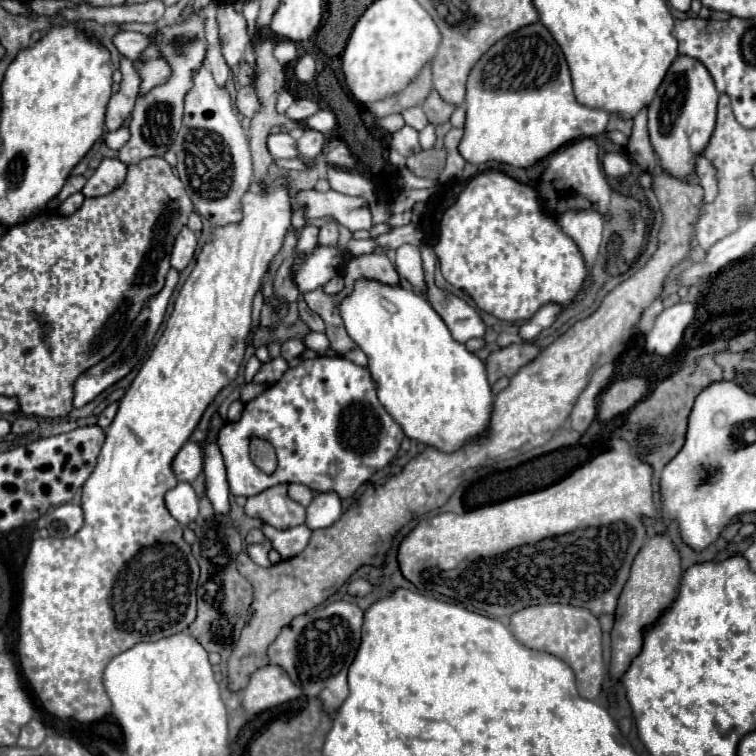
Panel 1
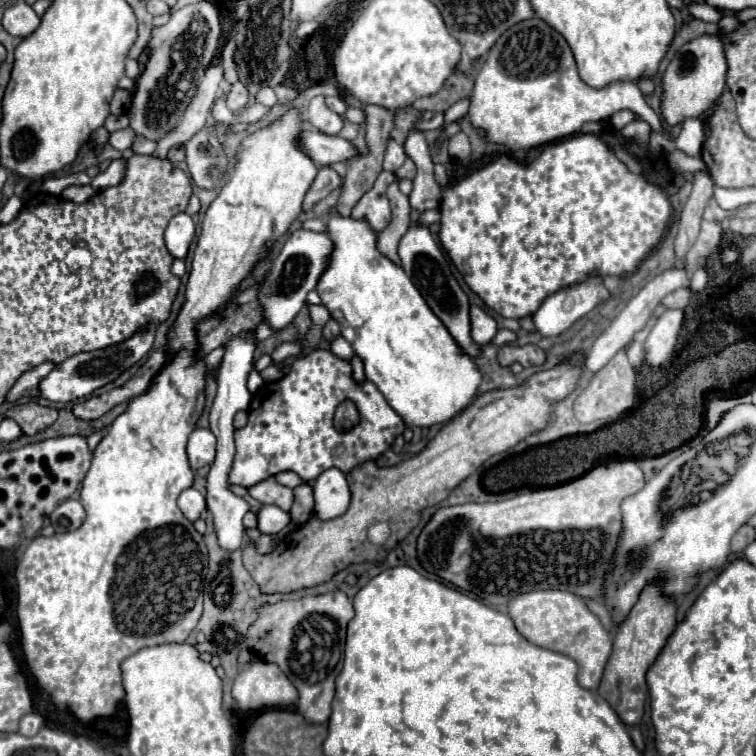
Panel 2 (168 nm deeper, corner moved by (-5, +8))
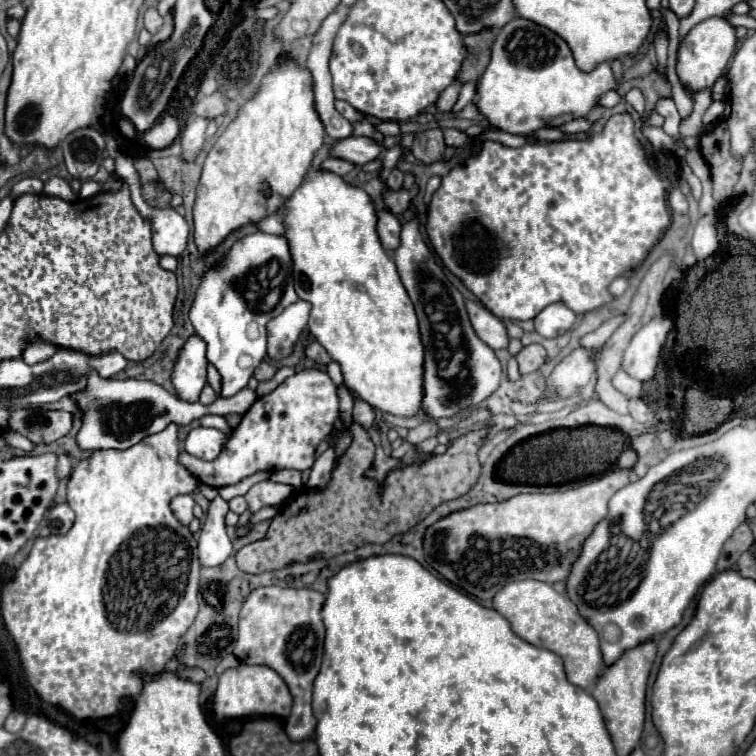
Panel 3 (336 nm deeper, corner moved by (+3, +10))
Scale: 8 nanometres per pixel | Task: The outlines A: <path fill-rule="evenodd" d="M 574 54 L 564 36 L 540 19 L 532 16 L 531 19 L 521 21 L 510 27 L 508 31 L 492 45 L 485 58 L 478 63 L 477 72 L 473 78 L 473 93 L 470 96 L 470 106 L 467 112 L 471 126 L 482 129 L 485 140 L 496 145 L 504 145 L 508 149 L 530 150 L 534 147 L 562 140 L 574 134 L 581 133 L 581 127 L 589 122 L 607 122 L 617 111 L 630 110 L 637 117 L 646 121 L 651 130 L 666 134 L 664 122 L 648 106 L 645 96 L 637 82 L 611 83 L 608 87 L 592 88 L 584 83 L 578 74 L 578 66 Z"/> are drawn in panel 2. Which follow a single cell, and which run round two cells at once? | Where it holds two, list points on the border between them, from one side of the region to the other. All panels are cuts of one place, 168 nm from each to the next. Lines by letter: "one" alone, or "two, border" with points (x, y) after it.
A: one

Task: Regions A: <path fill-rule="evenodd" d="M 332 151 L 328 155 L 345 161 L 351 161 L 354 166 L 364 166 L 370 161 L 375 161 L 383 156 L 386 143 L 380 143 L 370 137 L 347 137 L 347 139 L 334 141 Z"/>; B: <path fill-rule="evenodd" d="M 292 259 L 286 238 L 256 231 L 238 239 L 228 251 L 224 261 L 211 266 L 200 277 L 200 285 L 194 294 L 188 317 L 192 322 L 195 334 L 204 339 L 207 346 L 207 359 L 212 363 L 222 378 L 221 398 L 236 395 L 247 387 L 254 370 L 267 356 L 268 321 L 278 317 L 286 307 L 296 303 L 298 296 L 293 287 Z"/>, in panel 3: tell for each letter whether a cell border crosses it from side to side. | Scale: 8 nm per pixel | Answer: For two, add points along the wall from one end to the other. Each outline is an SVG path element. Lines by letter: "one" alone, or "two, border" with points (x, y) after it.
A: one
B: one

